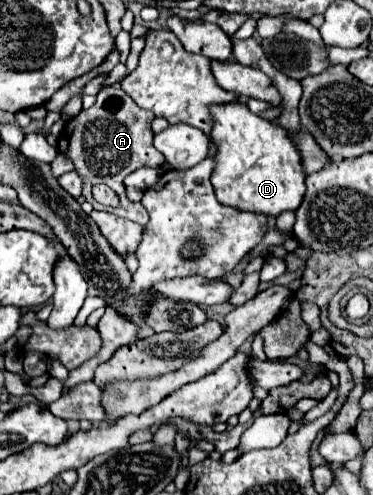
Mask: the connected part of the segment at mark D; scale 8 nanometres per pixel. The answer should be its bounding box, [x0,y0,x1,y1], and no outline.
[210,102,306,218]

